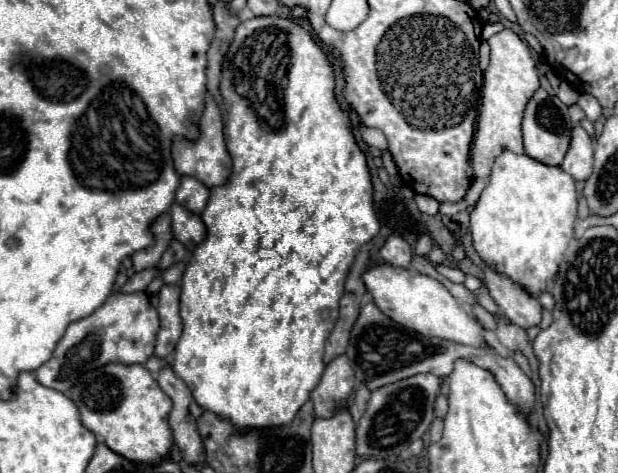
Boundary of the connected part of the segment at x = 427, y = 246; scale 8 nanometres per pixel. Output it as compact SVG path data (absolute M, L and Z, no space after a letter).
M420 234L414 248L414 256L427 256L433 246L433 239L429 234Z

